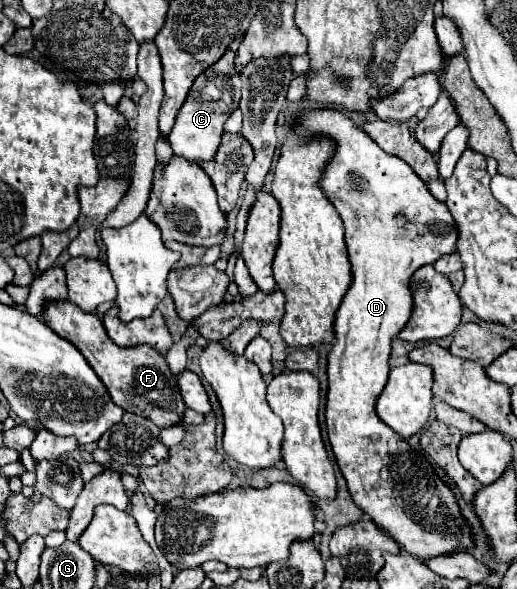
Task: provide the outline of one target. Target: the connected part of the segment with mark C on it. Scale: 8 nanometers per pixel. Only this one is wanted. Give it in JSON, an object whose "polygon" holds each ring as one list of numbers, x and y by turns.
{"polygon":[[227,50,213,66,209,66,203,74,199,74,187,94,185,104,181,106,173,130,169,134,171,148,177,156,183,156,193,162,211,160,221,144,223,124,231,116,231,112,239,106,241,98,241,78,235,72,235,52]]}

